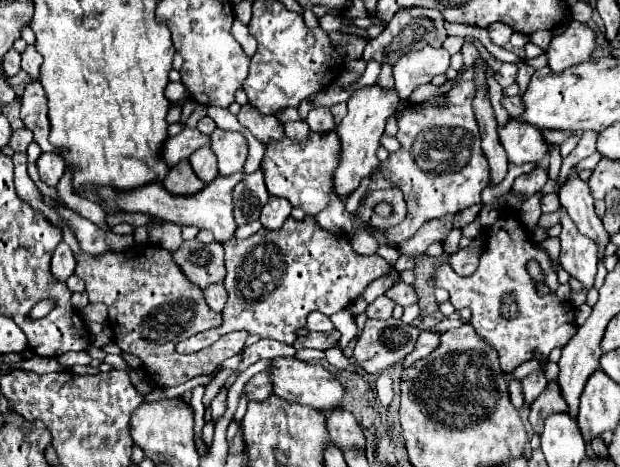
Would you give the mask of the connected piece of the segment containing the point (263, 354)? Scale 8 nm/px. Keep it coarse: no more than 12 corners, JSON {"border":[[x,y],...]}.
{"border":[[272,339],[242,351],[242,363],[234,373],[244,371],[258,359],[294,357],[296,349]]}

